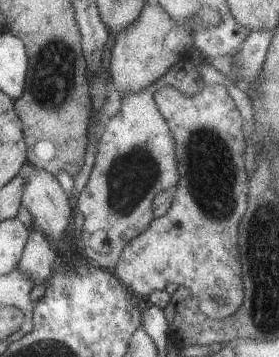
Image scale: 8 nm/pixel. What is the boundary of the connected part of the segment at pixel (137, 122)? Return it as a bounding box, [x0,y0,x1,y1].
[73,59,200,273]

